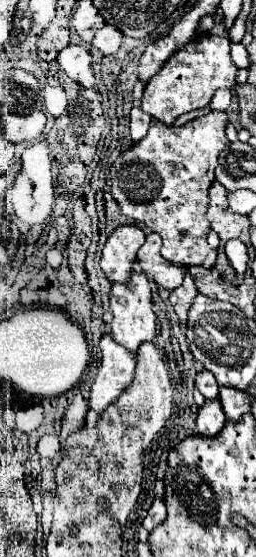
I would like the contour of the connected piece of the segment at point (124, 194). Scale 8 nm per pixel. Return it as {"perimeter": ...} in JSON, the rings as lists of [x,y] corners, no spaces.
{"perimeter":[[[210,111],[182,127],[162,125],[158,119],[152,119],[148,135],[120,153],[110,167],[108,185],[120,205],[120,213],[158,233],[164,241],[162,257],[174,265],[202,265],[206,269],[216,265],[218,251],[206,243],[210,229],[206,207],[218,153],[230,145],[224,133],[226,123],[224,111]]]}

